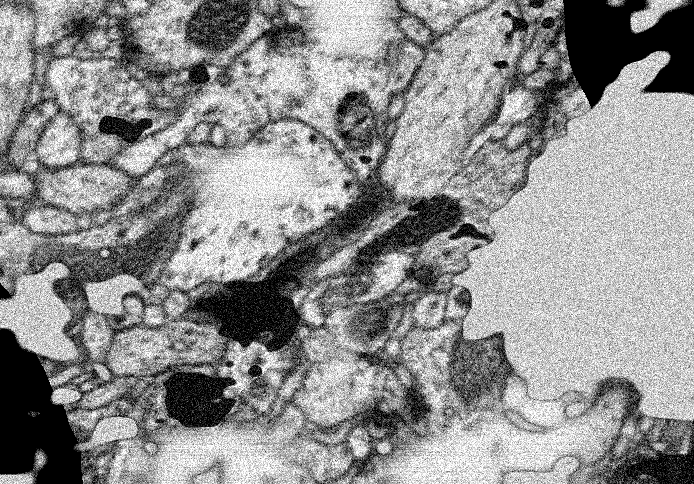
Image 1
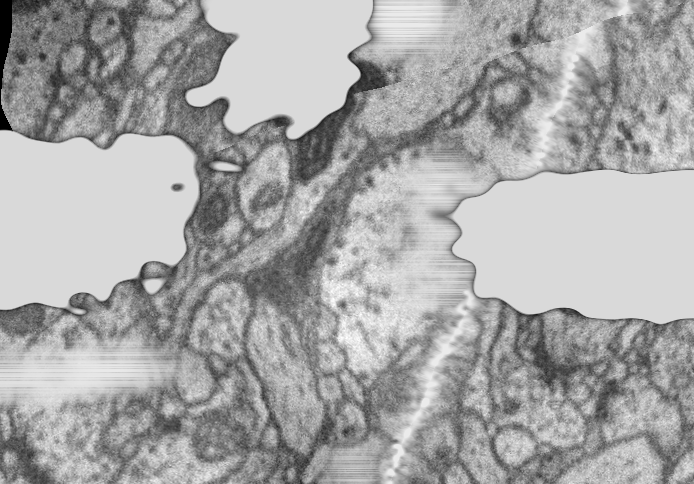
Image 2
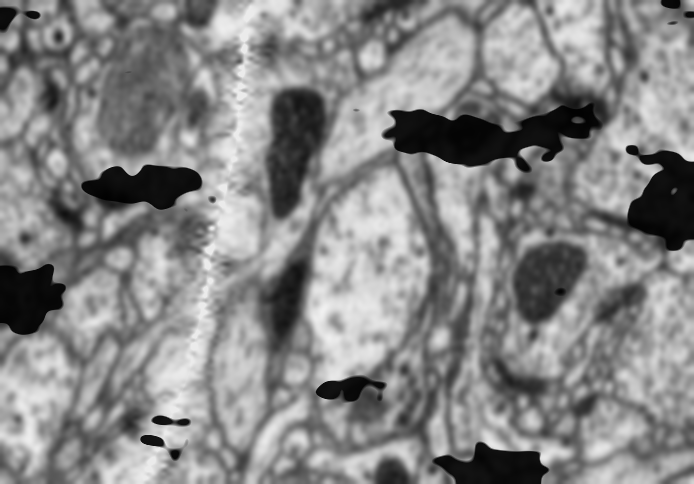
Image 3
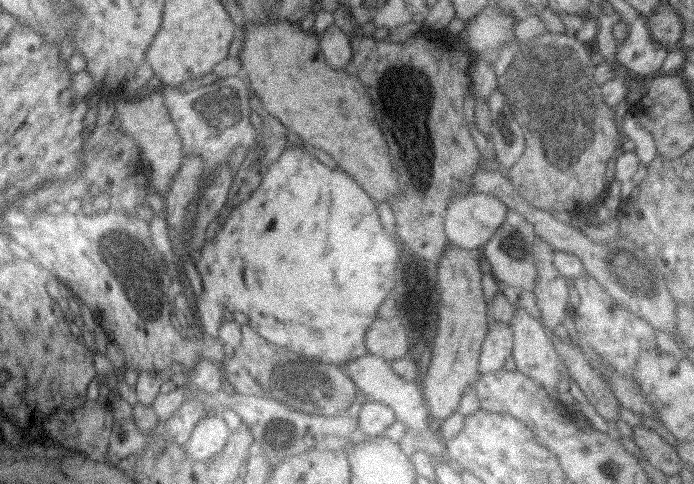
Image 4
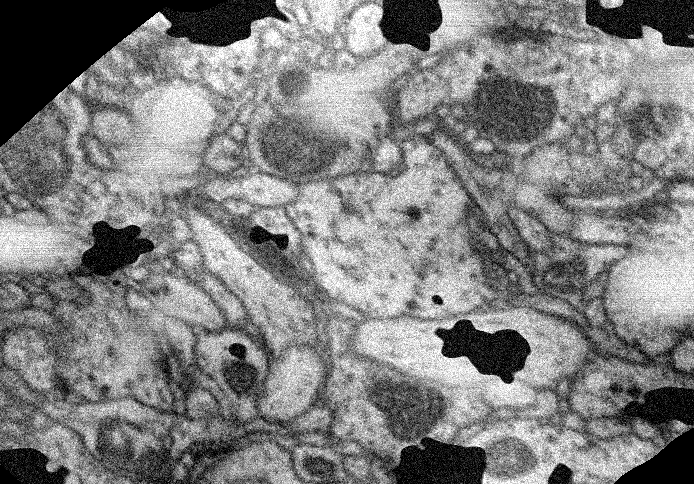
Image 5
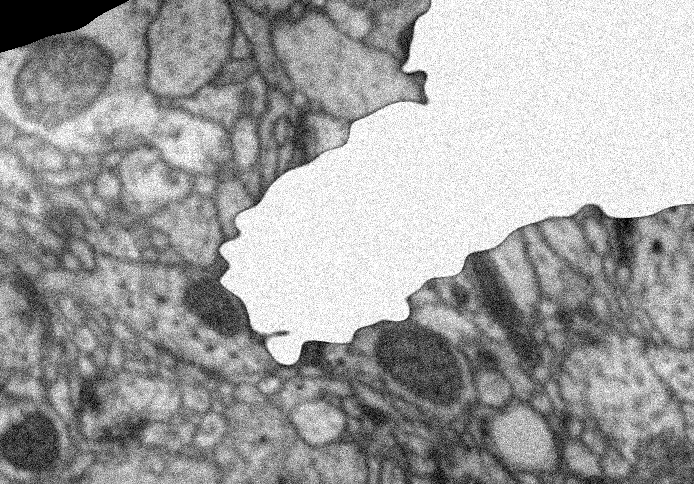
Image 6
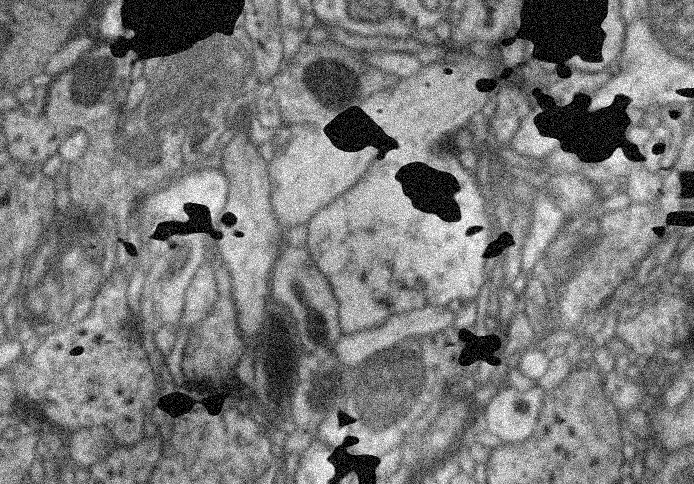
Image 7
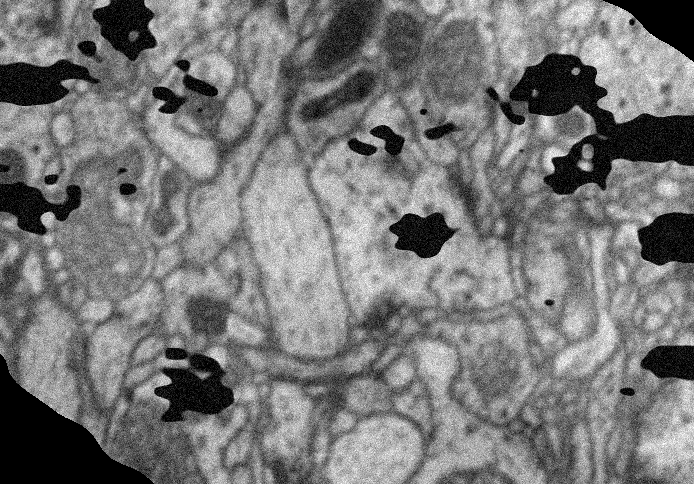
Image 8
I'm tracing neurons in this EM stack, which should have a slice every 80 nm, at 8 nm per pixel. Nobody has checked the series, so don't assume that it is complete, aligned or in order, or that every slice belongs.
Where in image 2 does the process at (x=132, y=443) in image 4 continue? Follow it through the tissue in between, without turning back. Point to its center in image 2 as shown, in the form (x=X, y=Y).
(x=524, y=395)

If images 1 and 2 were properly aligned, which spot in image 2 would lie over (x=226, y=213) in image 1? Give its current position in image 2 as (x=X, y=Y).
(x=388, y=308)

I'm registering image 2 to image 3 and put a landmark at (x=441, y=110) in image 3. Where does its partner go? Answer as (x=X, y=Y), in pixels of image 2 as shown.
(x=472, y=86)

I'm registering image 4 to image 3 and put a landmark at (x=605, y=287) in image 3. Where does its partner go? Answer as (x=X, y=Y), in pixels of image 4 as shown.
(x=87, y=279)

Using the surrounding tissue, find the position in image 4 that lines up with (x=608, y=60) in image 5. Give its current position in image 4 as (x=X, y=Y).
(x=36, y=237)

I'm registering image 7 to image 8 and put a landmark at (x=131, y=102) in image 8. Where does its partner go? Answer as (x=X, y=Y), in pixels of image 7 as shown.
(x=112, y=221)

